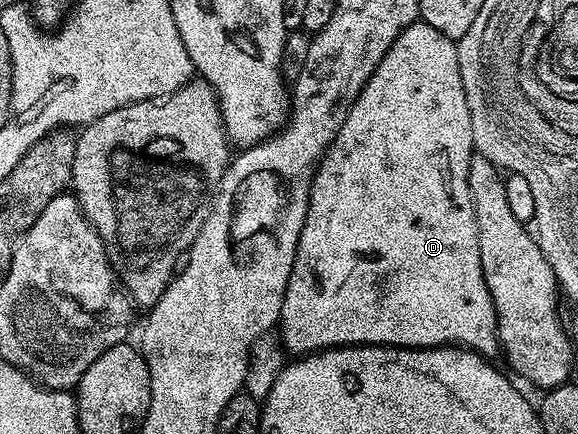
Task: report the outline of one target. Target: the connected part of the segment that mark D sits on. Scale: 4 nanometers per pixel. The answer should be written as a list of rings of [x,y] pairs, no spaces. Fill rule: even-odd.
[[[422,19],[414,21],[412,25],[405,27],[405,31],[401,31],[393,47],[389,47],[385,59],[377,63],[377,71],[373,71],[369,83],[365,83],[361,95],[347,113],[337,139],[327,148],[326,155],[315,171],[309,207],[305,223],[301,227],[297,255],[293,271],[289,275],[285,299],[281,303],[277,326],[278,336],[288,354],[318,353],[321,349],[337,349],[341,345],[396,345],[402,349],[434,349],[437,345],[458,345],[471,349],[474,353],[482,353],[488,359],[500,352],[497,315],[481,267],[481,251],[477,247],[477,219],[469,191],[469,163],[474,147],[469,103],[465,99],[456,42],[426,25]]]

